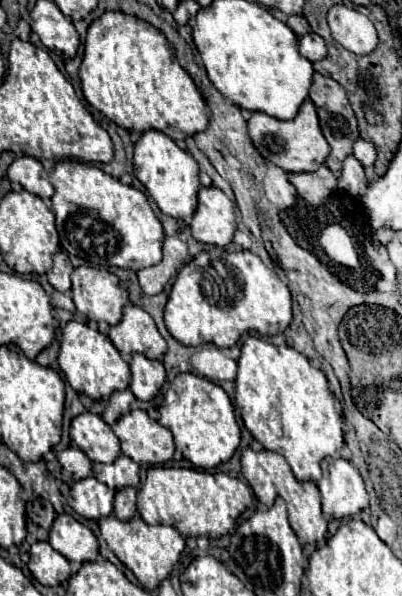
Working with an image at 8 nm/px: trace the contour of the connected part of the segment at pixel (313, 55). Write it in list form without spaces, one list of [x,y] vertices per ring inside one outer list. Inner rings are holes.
[[[307,33],[305,37],[301,37],[299,41],[299,51],[303,57],[307,57],[309,61],[321,61],[325,59],[327,55],[327,49],[325,49],[325,41],[315,35],[315,33]]]

